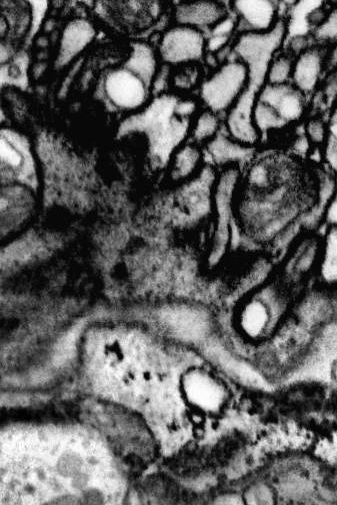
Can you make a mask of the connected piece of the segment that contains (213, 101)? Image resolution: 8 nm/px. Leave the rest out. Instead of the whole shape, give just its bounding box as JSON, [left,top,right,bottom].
[200,61,248,117]

